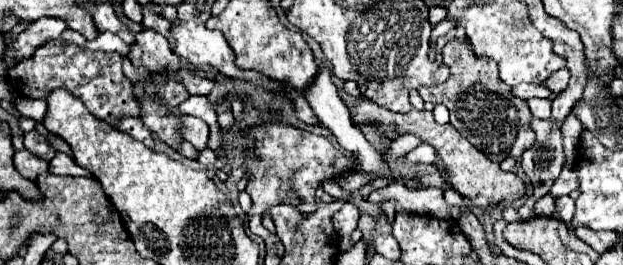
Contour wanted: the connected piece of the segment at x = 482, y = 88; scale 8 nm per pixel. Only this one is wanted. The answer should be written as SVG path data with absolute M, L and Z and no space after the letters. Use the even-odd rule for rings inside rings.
M457 39L449 41L441 55L443 63L451 69L451 75L441 85L421 87L419 95L423 101L443 103L451 113L451 125L495 163L501 163L505 157L519 159L525 149L535 145L529 105L525 99L515 97L511 87L499 79L499 65L493 59L477 57L471 43ZM461 109L467 109L467 113L461 113Z

